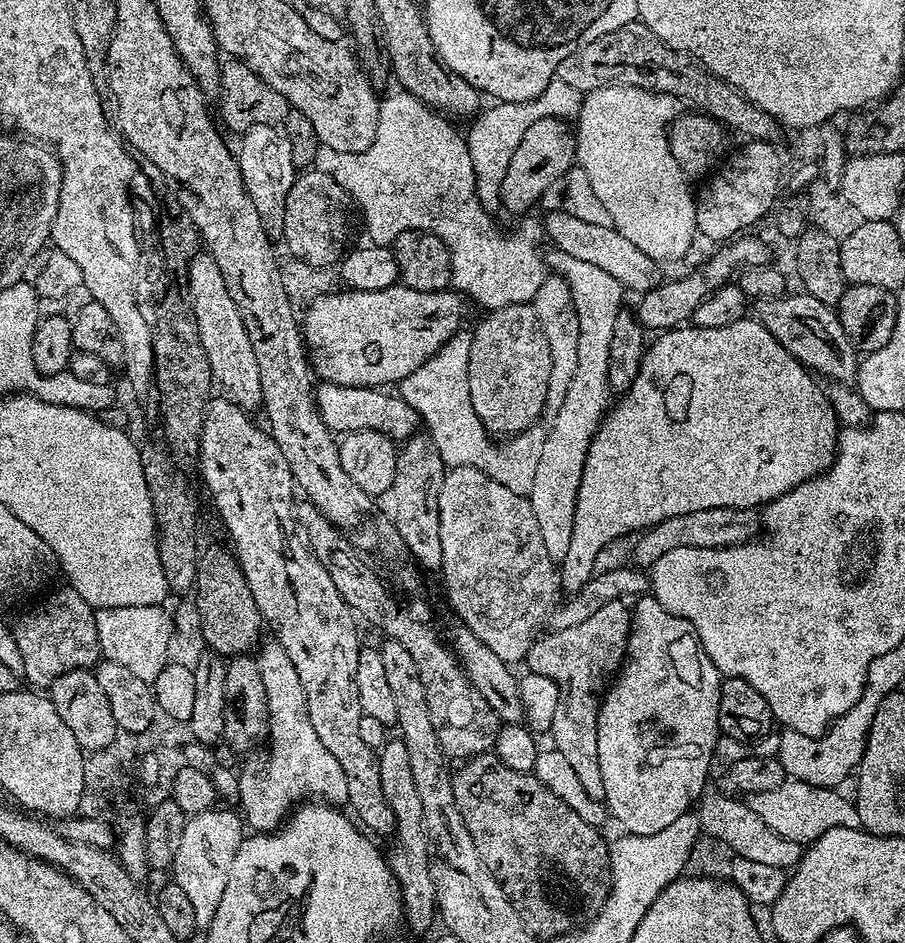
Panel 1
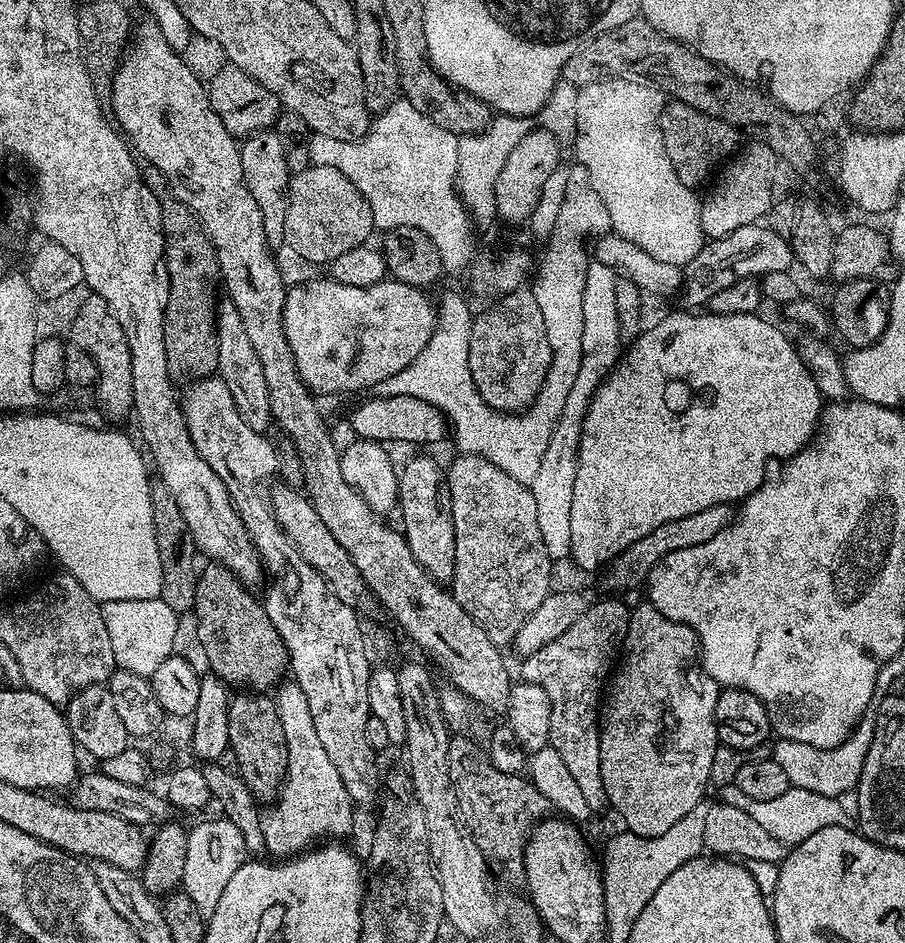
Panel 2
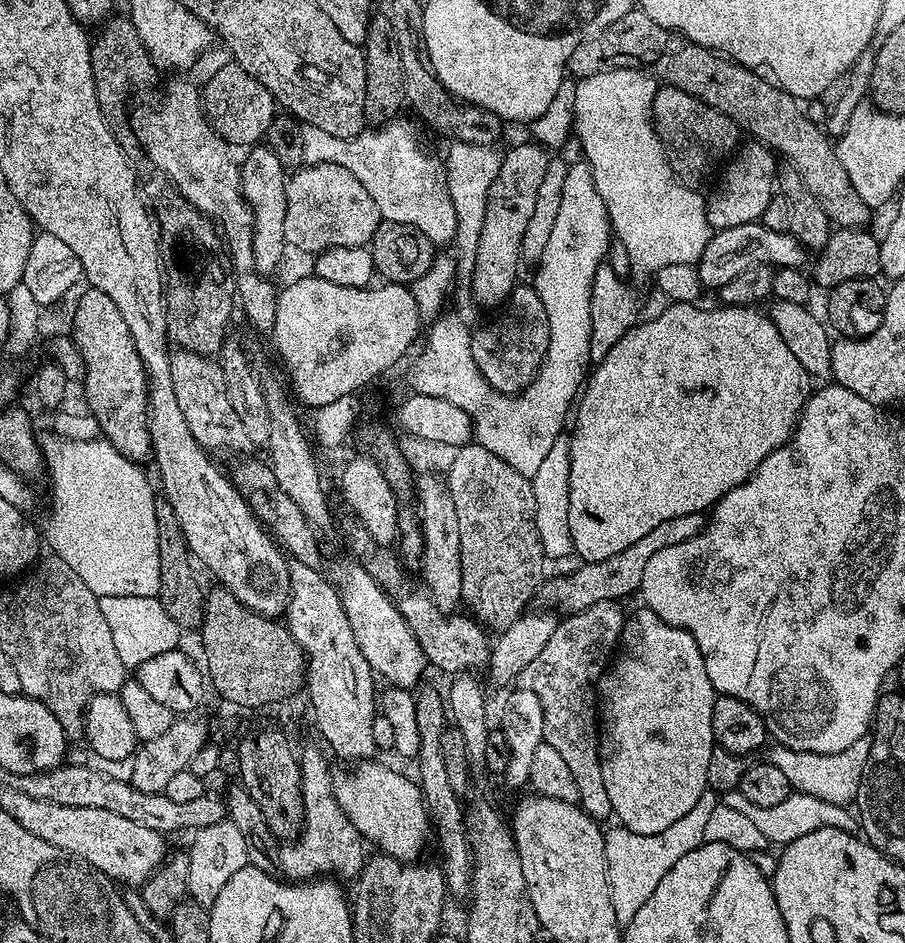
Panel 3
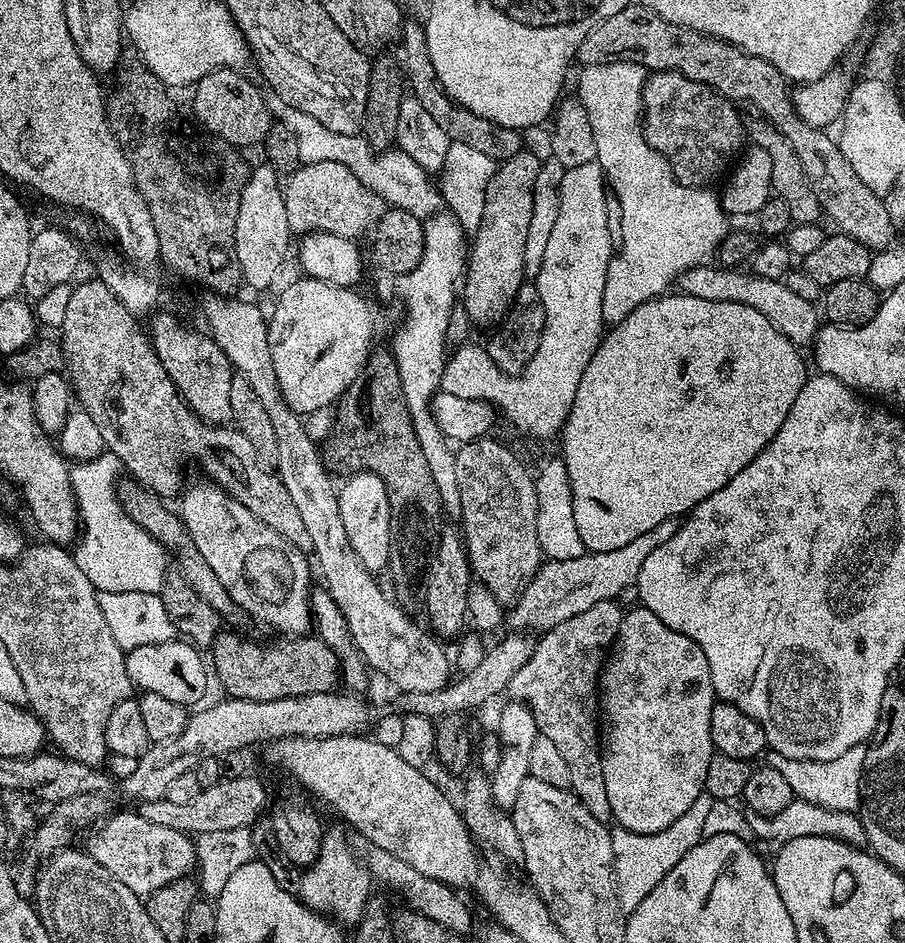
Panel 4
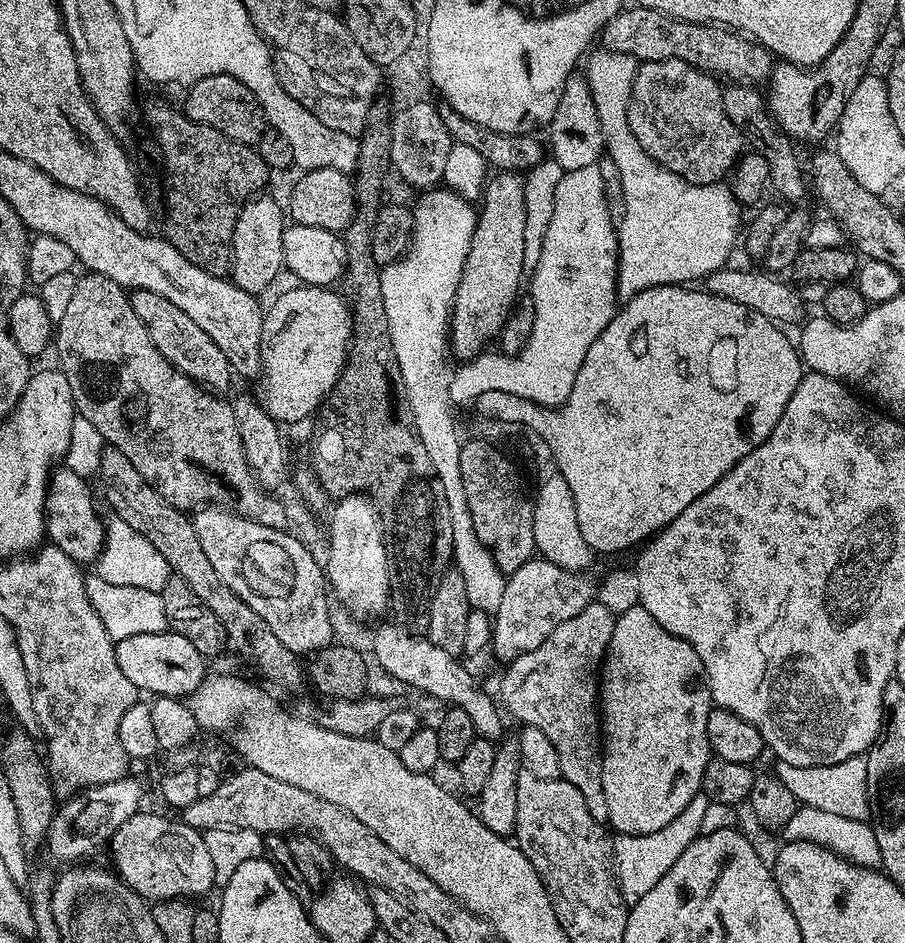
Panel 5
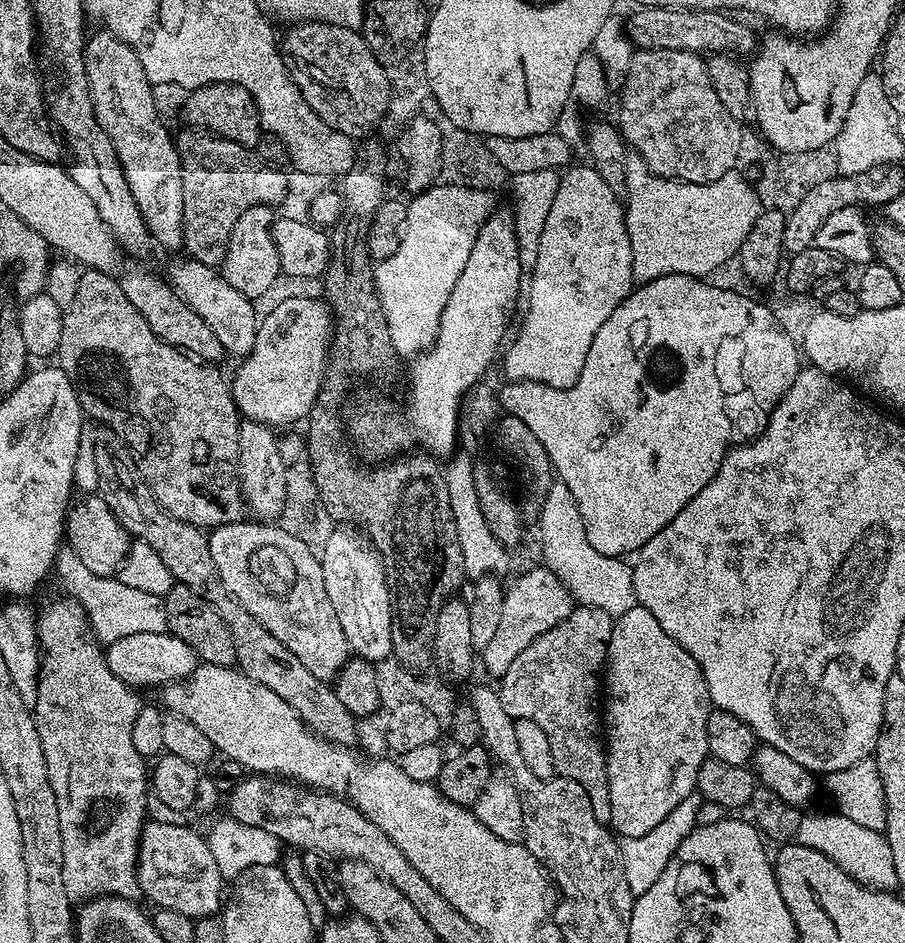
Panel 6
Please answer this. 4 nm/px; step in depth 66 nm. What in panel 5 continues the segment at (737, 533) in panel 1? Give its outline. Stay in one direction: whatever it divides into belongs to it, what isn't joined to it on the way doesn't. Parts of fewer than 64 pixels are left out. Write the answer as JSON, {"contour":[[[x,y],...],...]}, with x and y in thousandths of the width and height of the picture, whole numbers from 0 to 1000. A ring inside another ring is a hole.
{"contour":[[[600,592],[582,594],[557,616],[555,638],[550,638],[550,647],[543,659],[543,690],[548,690],[549,698],[556,702],[565,702],[571,696],[599,685],[621,660],[634,655],[634,651],[643,651],[660,632],[660,616],[654,616],[650,609],[612,600],[612,596]]]}

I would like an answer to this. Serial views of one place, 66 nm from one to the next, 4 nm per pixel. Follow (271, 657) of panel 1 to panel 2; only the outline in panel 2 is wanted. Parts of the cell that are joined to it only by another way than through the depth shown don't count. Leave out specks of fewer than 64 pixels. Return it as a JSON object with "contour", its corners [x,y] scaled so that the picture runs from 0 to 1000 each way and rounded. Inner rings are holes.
{"contour":[[[314,723],[304,731],[303,741],[307,761],[312,766],[312,774],[316,780],[318,811],[314,818],[314,829],[309,832],[309,839],[304,845],[303,852],[296,855],[302,855],[302,857],[293,856],[287,862],[287,871],[290,872],[290,887],[294,889],[295,902],[302,903],[305,907],[302,909],[305,910],[322,910],[344,900],[346,896],[359,889],[380,889],[376,887],[387,885],[391,854],[378,829],[378,821],[373,821],[373,812],[369,812],[369,808],[365,808],[355,785],[347,774],[347,761],[343,761],[343,744],[338,744],[338,736],[334,736],[334,732],[326,723]]]}

